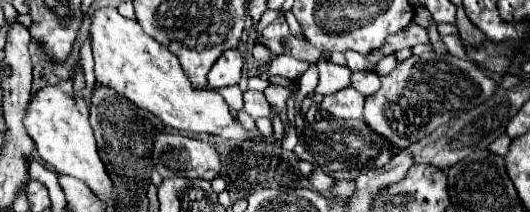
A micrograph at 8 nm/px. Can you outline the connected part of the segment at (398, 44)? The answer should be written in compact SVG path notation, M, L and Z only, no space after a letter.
M410 23L410 25L408 25L408 29L402 29L400 33L396 33L396 35L392 35L392 37L388 37L386 45L384 45L382 49L378 49L378 51L374 51L374 53L370 53L366 59L368 59L368 61L372 61L372 63L378 63L382 57L396 53L398 49L406 49L406 47L408 47L408 49L412 49L414 45L420 45L420 43L428 45L428 33L426 33L426 29L418 27L416 23Z

